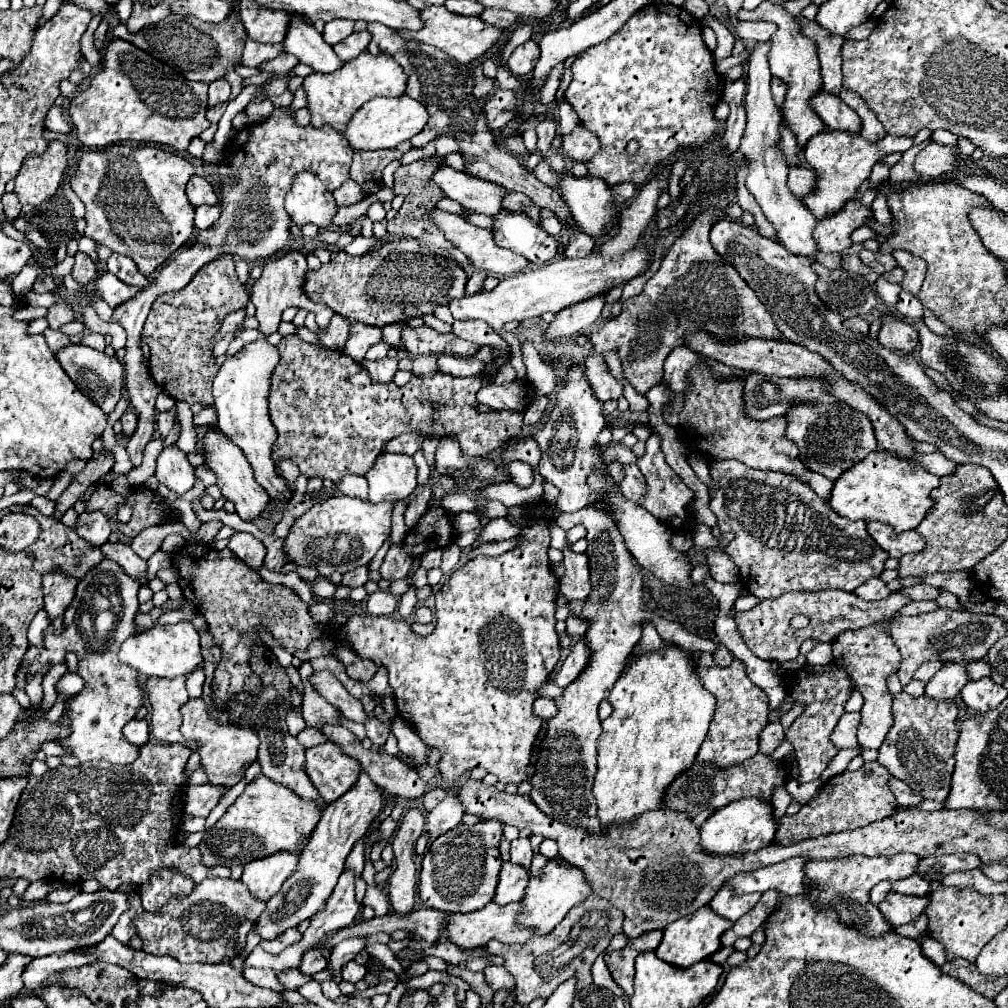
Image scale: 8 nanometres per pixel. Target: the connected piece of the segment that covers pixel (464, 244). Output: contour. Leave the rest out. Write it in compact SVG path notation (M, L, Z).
M438 208L430 210L430 218L432 222L446 234L446 238L456 246L460 248L468 260L480 268L480 270L486 270L488 274L496 274L496 276L508 276L508 274L514 274L514 272L520 272L522 268L526 268L528 260L524 256L518 256L514 252L508 252L506 248L500 248L494 244L494 236L490 230L486 228L478 228L478 226L472 226L470 222L466 222L462 216L458 214L448 214L448 212L442 212Z

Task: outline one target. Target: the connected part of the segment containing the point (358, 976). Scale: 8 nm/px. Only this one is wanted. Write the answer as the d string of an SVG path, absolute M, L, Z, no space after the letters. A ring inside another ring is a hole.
M352 960L352 962L348 962L346 966L343 966L342 978L344 981L355 984L364 978L366 972L368 972L366 966L358 966L358 964Z

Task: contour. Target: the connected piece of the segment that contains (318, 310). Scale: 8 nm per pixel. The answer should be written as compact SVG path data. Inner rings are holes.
M298 250L282 252L278 256L274 256L274 260L266 260L264 262L262 276L258 280L254 280L252 286L250 286L250 302L256 306L256 318L260 322L258 330L262 334L276 332L276 328L280 324L280 316L282 316L282 312L288 306L298 306L298 308L304 308L308 312L314 312L318 326L322 330L328 328L330 318L334 316L334 312L330 312L330 308L326 308L324 304L316 304L316 302L308 300L306 294L302 292L302 284L304 284L304 278L306 278L306 270L308 270L306 256L302 252L298 252Z

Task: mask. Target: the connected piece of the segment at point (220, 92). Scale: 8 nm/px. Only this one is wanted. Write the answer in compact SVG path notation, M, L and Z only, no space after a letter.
M224 78L214 80L210 84L208 104L210 106L216 106L216 104L222 104L222 102L228 102L228 98L230 98L230 84L228 84L228 80L224 80Z

